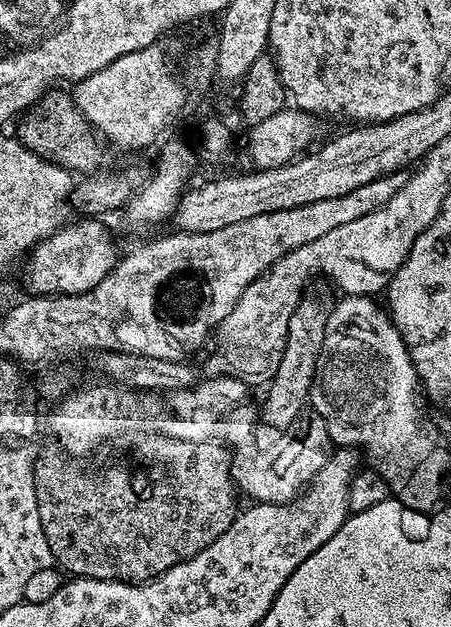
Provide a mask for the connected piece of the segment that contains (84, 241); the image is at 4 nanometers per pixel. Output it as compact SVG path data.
M76 219L70 226L64 226L52 236L46 236L31 249L25 260L28 293L57 296L60 293L89 291L111 272L117 263L117 255L110 230L99 221L102 219L83 219L87 220Z

